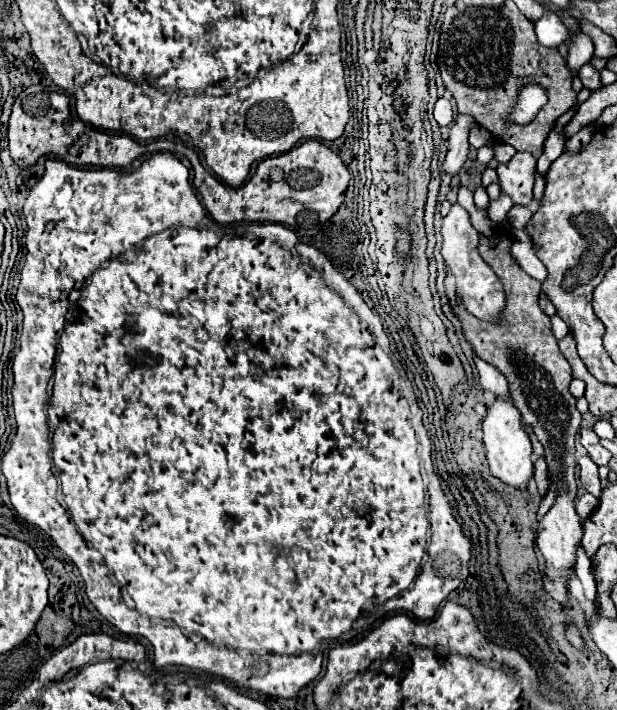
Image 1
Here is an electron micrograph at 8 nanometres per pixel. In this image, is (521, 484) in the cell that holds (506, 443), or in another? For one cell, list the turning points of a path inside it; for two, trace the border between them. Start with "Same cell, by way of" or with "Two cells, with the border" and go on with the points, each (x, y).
Same cell, by way of (512, 464)

